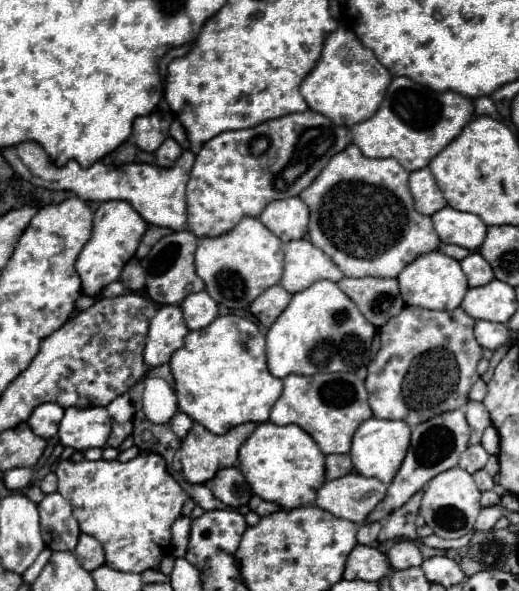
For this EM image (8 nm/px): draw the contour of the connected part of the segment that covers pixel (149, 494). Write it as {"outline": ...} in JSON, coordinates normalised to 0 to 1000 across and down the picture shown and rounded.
{"outline":[[[270,766],[266,773],[231,783],[231,780],[116,780],[108,794],[112,834],[135,848],[143,875],[158,902],[185,909],[204,936],[204,956],[227,966],[274,970],[281,963],[304,963],[312,942],[328,926],[328,892],[347,875],[351,854],[362,844],[355,827],[324,800],[320,780],[304,766]]]}

